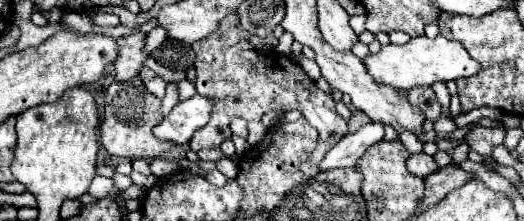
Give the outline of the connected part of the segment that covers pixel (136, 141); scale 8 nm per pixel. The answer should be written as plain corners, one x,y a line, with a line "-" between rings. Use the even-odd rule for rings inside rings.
140,78
128,82
112,82
106,90
104,98
104,120
100,126
100,142
108,154
128,158
128,160
152,160
170,150
170,144
164,144
154,138
152,128
162,120
160,116
160,100
146,92

